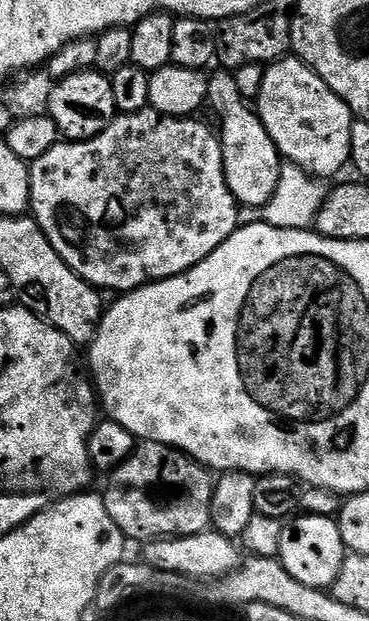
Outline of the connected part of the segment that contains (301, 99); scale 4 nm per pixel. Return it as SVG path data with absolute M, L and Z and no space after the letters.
M284 58L266 69L257 99L257 113L284 161L296 164L320 178L335 176L343 167L348 167L351 159L349 134L353 123L351 107L302 60Z

